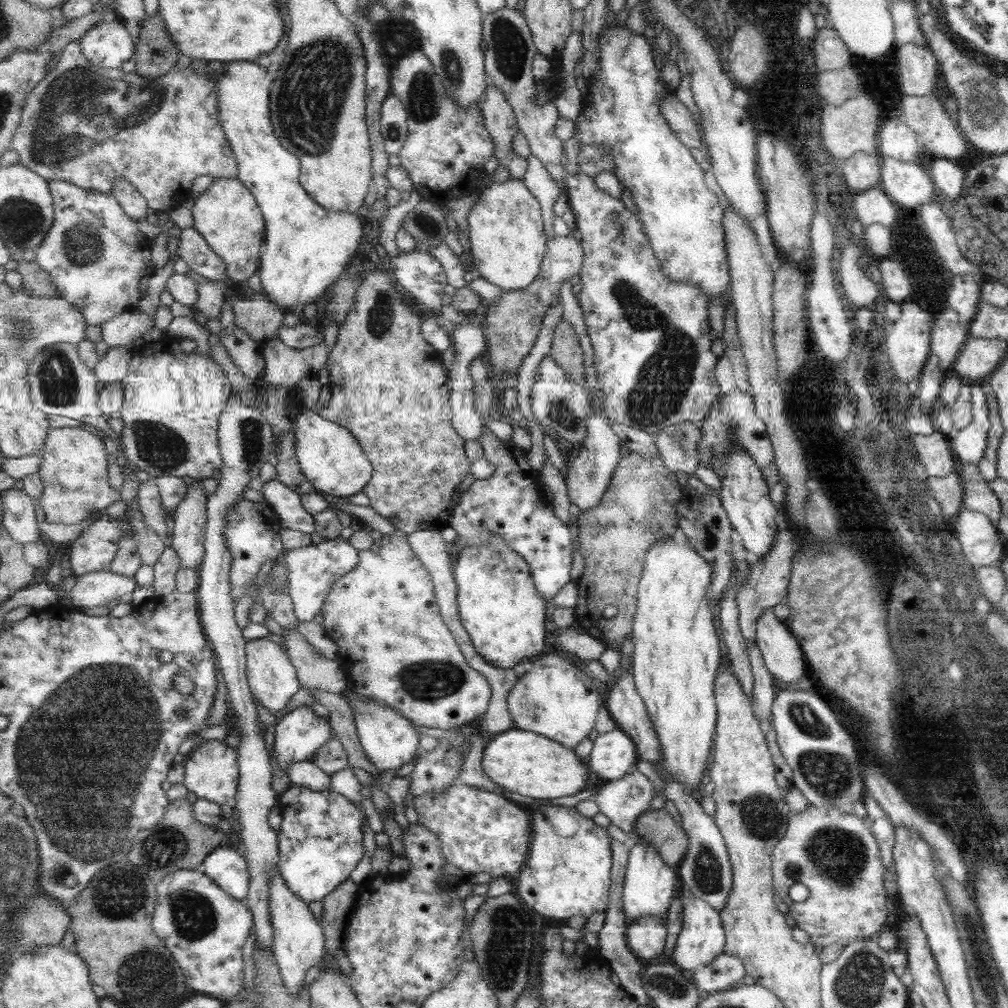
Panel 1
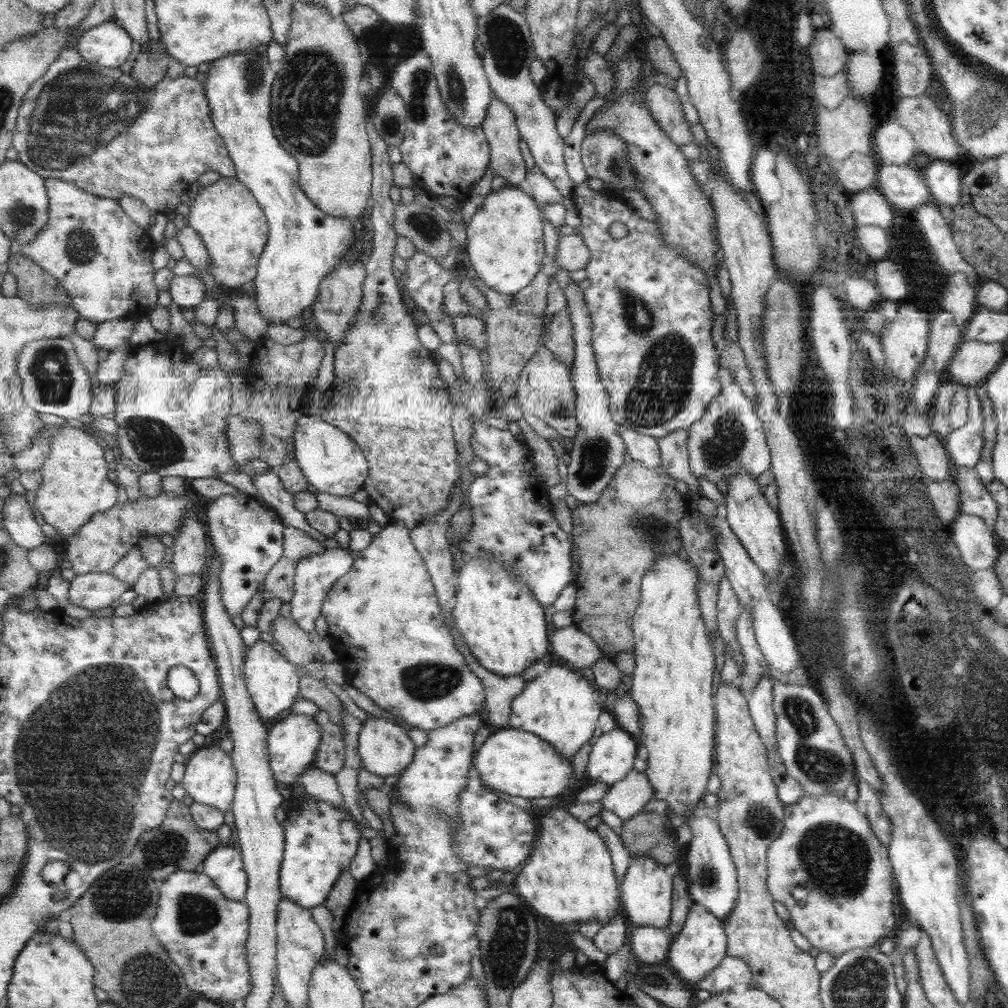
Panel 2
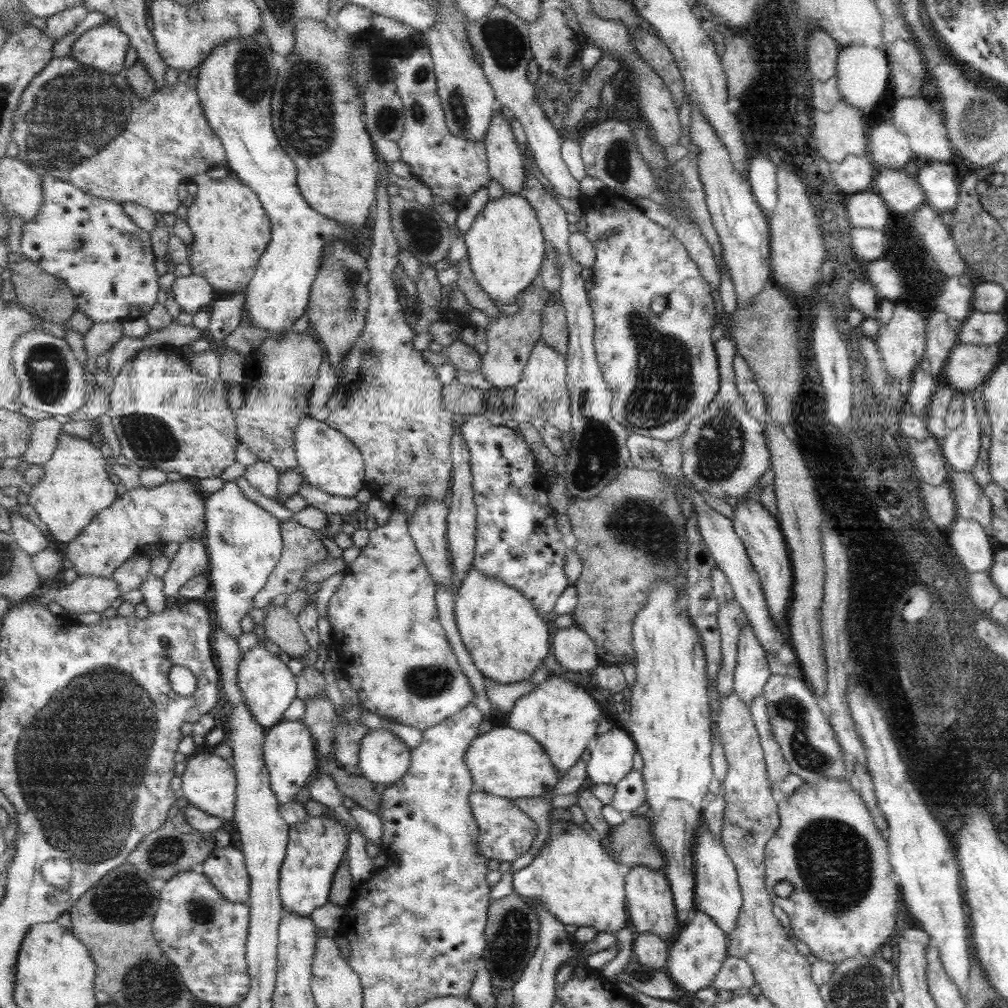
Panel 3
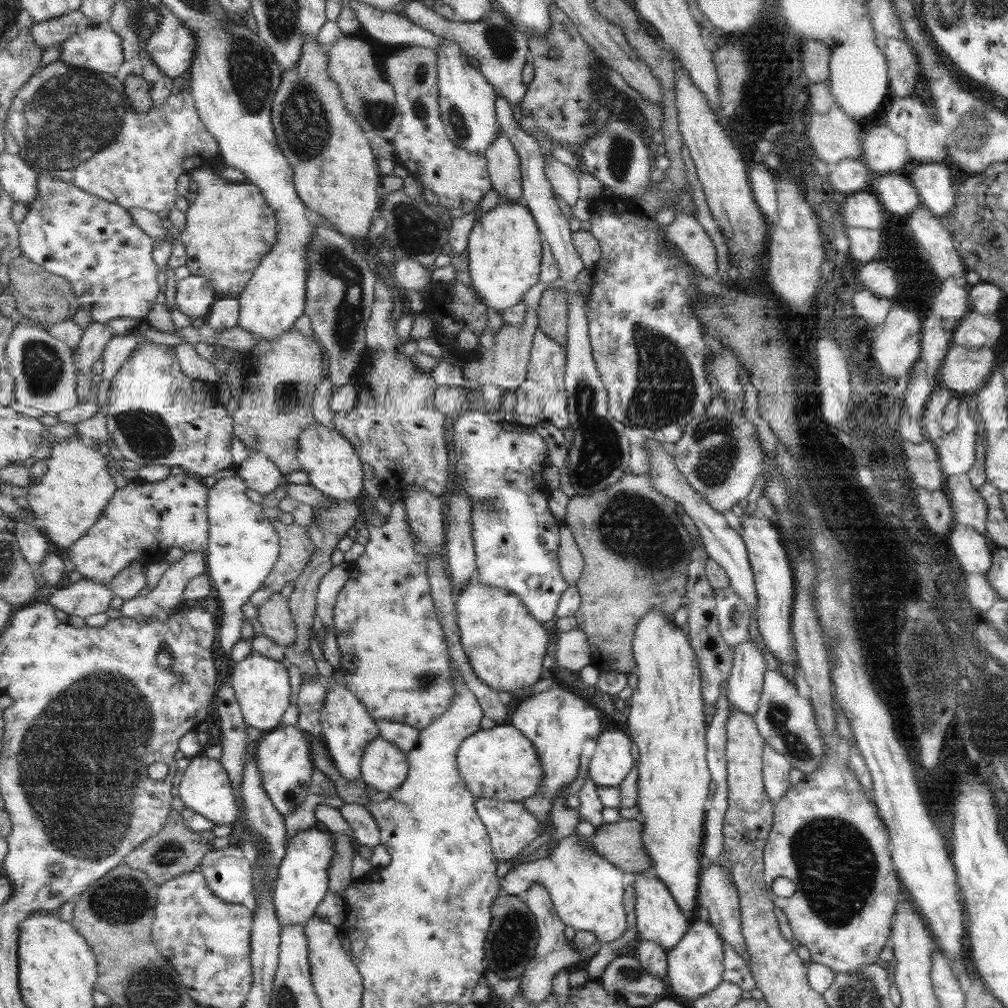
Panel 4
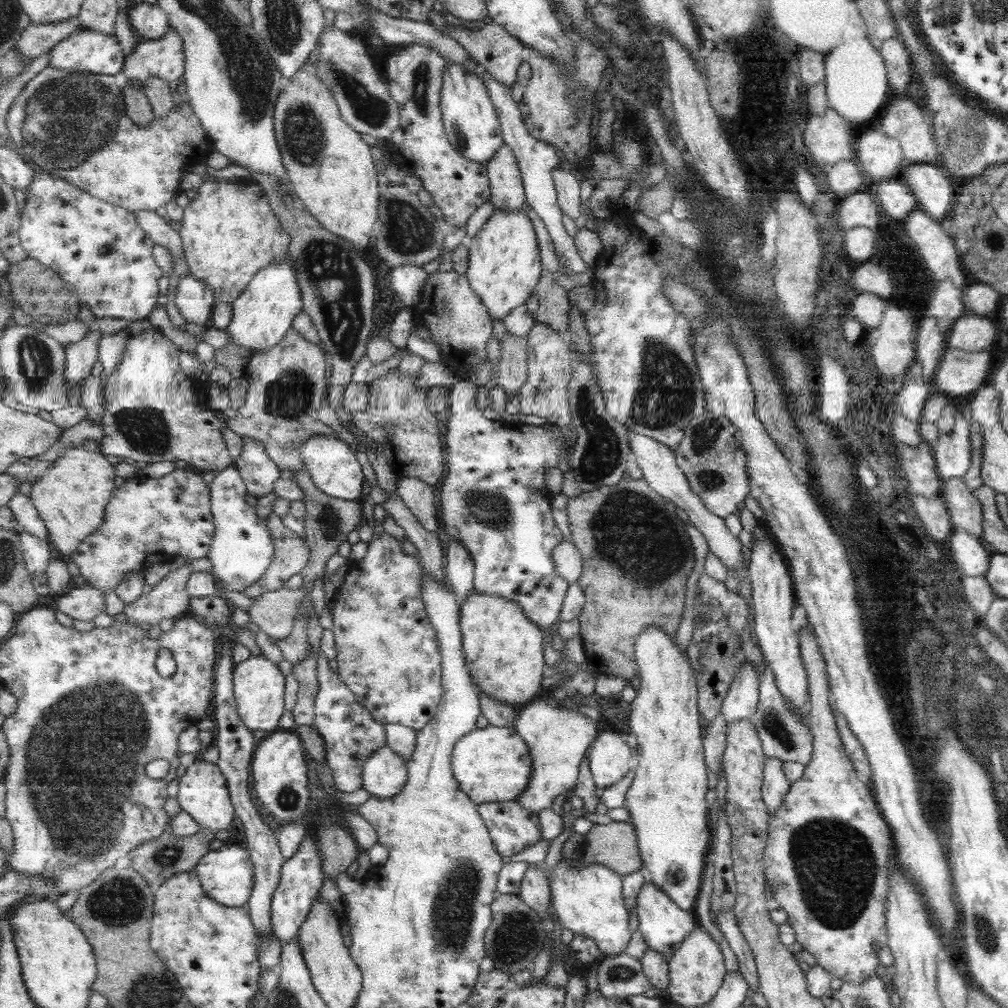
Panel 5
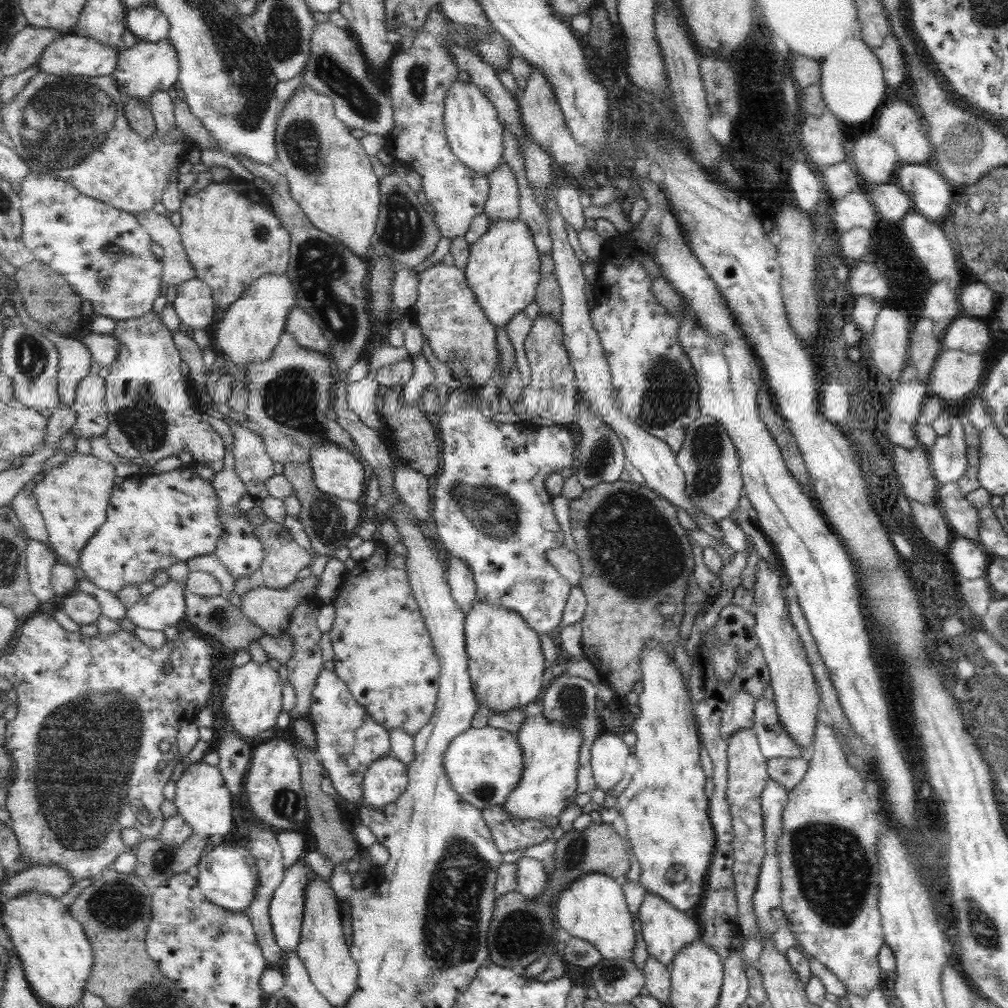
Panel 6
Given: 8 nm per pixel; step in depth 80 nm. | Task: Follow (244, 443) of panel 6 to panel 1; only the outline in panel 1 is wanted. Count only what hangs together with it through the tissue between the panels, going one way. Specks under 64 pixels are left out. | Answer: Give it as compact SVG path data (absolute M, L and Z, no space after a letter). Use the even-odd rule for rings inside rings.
M278 478L261 483L260 490L265 500L274 508L284 529L300 530L316 536L314 514L305 510L301 494L291 490Z

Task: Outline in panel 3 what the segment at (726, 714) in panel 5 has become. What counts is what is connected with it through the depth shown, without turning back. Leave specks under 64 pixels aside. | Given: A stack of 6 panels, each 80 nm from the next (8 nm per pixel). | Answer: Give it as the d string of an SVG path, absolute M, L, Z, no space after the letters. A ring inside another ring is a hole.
M745 625L741 629L736 643L736 663L733 667L732 690L738 693L738 696L748 707L758 694L762 694L770 673L764 648L757 642L749 625Z

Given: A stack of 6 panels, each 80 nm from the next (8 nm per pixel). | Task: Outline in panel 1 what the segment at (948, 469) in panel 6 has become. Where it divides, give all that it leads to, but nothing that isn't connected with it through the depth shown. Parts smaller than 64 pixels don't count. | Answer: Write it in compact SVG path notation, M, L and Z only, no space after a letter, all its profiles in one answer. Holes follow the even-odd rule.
M979 386L969 388L971 394L971 422L960 428L957 434L949 440L950 451L956 459L956 464L977 464L987 446L986 432L989 430L987 403Z

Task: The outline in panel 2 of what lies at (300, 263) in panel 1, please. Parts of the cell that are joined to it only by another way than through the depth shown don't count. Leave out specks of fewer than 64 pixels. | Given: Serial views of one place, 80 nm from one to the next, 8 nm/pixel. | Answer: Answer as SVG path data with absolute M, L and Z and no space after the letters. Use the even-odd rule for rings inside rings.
M247 49L211 62L204 84L215 128L225 140L230 157L238 169L237 178L254 193L270 224L270 238L266 250L260 256L258 275L253 280L253 295L259 303L261 314L267 320L274 325L286 325L289 319L300 316L303 308L311 306L318 299L323 277L347 254L349 246L355 242L355 230L351 219L323 212L301 188L299 162L279 143L272 123L272 90L277 75L267 55L259 54L256 49Z

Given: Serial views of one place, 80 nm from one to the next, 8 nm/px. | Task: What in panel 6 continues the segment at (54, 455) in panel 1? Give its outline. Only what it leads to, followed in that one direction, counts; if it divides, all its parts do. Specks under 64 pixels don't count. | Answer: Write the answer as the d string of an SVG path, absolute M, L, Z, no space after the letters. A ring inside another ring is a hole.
M73 451L67 462L40 477L33 491L43 513L50 546L59 562L69 566L80 566L80 556L87 543L108 521L108 508L116 487L115 465L97 456Z

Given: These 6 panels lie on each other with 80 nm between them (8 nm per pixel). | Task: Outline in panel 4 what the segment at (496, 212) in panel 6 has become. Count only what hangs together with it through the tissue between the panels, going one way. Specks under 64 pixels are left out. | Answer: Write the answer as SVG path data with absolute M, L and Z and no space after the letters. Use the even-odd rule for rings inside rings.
M498 125L498 135L493 145L486 150L488 171L493 188L501 201L523 202L521 159L517 149Z

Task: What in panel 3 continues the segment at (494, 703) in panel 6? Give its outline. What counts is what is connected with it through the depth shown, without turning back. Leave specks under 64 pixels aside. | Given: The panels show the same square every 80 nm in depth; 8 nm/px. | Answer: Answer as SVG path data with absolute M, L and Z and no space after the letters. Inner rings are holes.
M474 566L455 592L455 616L464 645L469 649L476 667L486 676L501 684L514 684L531 680L535 670L551 652L553 638L547 622L539 615L533 600L529 600L518 588L502 580L487 576Z

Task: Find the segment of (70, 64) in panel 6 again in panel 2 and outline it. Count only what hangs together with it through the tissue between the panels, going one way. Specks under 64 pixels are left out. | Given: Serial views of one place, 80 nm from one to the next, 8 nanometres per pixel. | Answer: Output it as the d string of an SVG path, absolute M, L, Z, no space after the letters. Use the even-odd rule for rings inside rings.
M115 20L86 30L77 40L79 54L89 62L118 69L131 56L134 37Z

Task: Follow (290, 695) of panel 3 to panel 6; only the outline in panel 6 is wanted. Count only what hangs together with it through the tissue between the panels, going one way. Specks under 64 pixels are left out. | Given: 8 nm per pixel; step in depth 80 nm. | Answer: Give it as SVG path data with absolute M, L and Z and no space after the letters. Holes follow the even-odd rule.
M248 662L243 666L234 666L231 668L230 681L226 688L226 697L222 704L222 712L226 714L230 725L244 738L253 743L258 743L258 737L261 732L275 728L279 714L283 712L283 680L274 670L265 663Z

